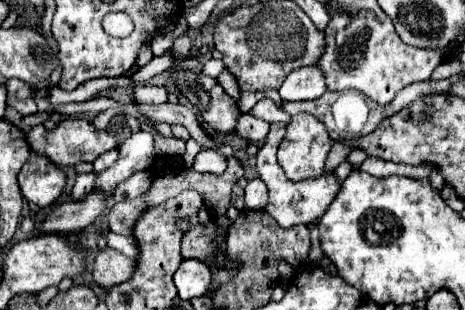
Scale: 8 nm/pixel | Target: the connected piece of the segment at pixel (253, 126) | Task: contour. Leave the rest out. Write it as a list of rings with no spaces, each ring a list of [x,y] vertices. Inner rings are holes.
[[[242,112],[238,116],[238,124],[236,124],[236,132],[238,136],[242,136],[244,140],[252,140],[252,142],[260,142],[266,138],[270,130],[270,124],[264,120],[254,118],[250,112]]]

